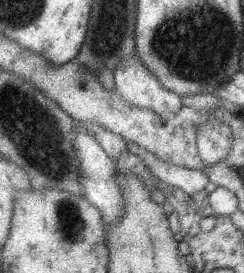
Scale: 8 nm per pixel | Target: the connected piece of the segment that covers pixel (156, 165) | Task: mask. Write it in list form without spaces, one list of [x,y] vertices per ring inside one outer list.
[[[126,141],[126,143],[128,152],[136,154],[146,164],[153,177],[165,184],[181,189],[184,193],[192,195],[202,191],[204,185],[209,181],[206,173],[199,169],[193,170],[172,165],[172,163],[164,161],[153,153],[138,147],[136,143],[130,143],[129,141]]]

